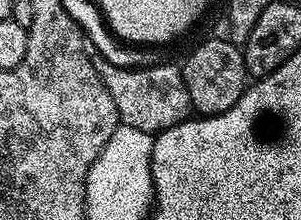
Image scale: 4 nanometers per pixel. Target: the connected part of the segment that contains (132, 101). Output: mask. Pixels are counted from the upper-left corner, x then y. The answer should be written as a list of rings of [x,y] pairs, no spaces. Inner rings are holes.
[[[99,59],[95,61],[95,70],[99,78],[105,83],[113,103],[117,107],[117,115],[122,124],[137,127],[149,134],[156,134],[162,129],[168,129],[178,121],[188,120],[192,112],[189,93],[183,82],[183,75],[178,64],[144,65],[142,67],[128,67],[114,65]]]

